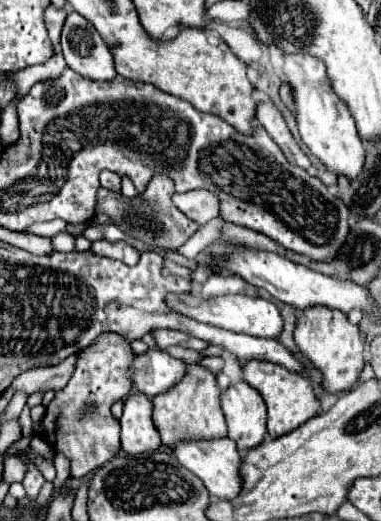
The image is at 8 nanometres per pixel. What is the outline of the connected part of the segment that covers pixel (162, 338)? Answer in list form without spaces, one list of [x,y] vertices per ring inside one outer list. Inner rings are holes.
[[[156,330],[152,332],[154,338],[156,338],[156,344],[158,348],[168,348],[168,346],[182,346],[182,348],[192,348],[192,350],[198,350],[202,352],[204,348],[208,348],[210,344],[200,340],[200,338],[194,338],[194,336],[188,336],[184,332],[174,332],[174,330]]]

